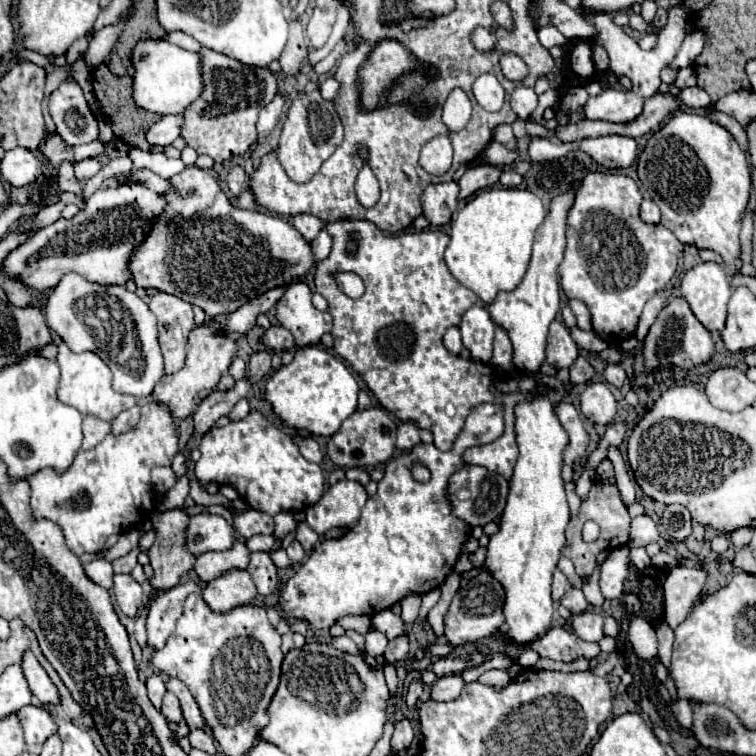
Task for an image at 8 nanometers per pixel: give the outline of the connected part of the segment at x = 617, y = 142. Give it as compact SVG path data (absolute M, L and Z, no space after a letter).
M598 136L580 142L580 148L604 168L628 168L636 160L638 146L626 136Z

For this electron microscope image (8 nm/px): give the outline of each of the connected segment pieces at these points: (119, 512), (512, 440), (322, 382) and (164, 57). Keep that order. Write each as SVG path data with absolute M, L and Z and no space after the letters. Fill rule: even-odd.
M148 402L142 406L142 416L140 416L140 422L136 424L136 428L132 428L130 432L124 432L120 436L108 434L96 448L92 448L88 452L80 450L74 458L72 468L66 474L58 476L50 468L32 474L26 480L30 484L30 510L32 510L34 520L46 518L46 520L58 524L64 532L66 546L76 556L82 556L84 552L102 550L106 538L112 534L122 534L126 530L126 526L128 528L140 526L142 518L150 516L154 510L154 492L152 492L152 484L150 484L150 468L156 464L170 466L172 458L178 452L176 430L178 430L178 422L174 422L172 414L162 404Z
M338 220L338 222L326 224L326 228L334 238L334 246L332 246L330 256L318 262L314 282L316 282L316 292L320 292L328 300L328 312L334 318L334 328L332 328L334 352L346 362L350 362L352 370L360 374L360 378L368 384L368 388L378 398L384 410L388 410L390 414L394 414L396 418L404 422L414 422L418 428L430 430L434 434L436 448L444 452L452 448L460 428L464 426L464 418L476 404L482 404L482 402L502 404L504 434L498 440L498 450L474 450L474 458L472 454L464 454L462 460L466 464L476 464L492 472L498 472L500 476L508 480L512 476L512 466L518 456L516 434L514 434L514 404L524 398L530 398L530 394L522 394L522 392L500 394L500 396L492 394L490 384L494 380L494 370L488 364L452 356L444 348L442 336L446 328L460 324L464 312L476 302L480 302L478 296L470 292L470 288L454 280L454 276L450 274L444 262L444 250L450 238L444 232L430 232L429 229L386 236L372 222L366 222L366 220ZM352 240L356 242L356 250L354 254L348 254L348 244ZM336 272L356 272L358 276L362 276L366 284L364 296L360 300L352 300L346 294L342 294L340 288L336 286L336 280L332 278L332 274Z
M320 346L298 348L294 360L276 370L266 382L266 400L284 424L294 430L306 428L314 436L334 436L342 420L356 412L358 392L358 382L344 362Z
M166 38L162 40L140 40L132 52L132 80L134 80L134 102L154 114L180 114L192 104L202 92L200 56L188 52Z

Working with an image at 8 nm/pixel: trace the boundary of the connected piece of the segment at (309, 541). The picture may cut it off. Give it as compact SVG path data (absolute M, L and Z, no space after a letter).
M300 522L300 526L296 528L296 540L304 546L304 550L312 550L312 546L318 542L318 534L306 524L306 522Z

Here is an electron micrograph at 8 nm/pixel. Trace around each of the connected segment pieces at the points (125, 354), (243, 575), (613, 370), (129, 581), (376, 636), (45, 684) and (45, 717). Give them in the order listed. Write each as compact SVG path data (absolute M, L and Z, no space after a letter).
M68 272L48 296L46 322L72 352L88 350L106 360L114 376L112 388L116 392L146 398L164 376L156 318L148 306L124 286L102 286L88 282L76 272Z
M232 570L224 576L208 582L202 590L202 598L214 612L230 612L230 608L250 604L256 596L254 582L246 570Z
M608 364L606 370L604 370L604 378L606 378L612 386L622 388L624 382L626 382L626 372L624 372L624 368L618 366L618 364Z
M118 574L114 576L114 596L120 606L120 610L134 618L138 614L138 608L142 606L142 588L130 574Z
M374 630L374 632L368 632L364 638L366 638L366 646L364 648L366 648L368 656L380 656L380 654L384 654L384 650L388 646L388 640L386 640L386 636L382 632Z
M30 650L22 658L22 668L24 668L24 676L28 680L28 686L30 686L32 694L42 704L60 704L58 688L52 684L50 676L46 674L46 670L40 666L40 662L36 660L36 656Z
M42 704L22 706L16 712L16 716L22 724L27 749L31 750L31 753L39 755L46 738L56 732L54 718Z

